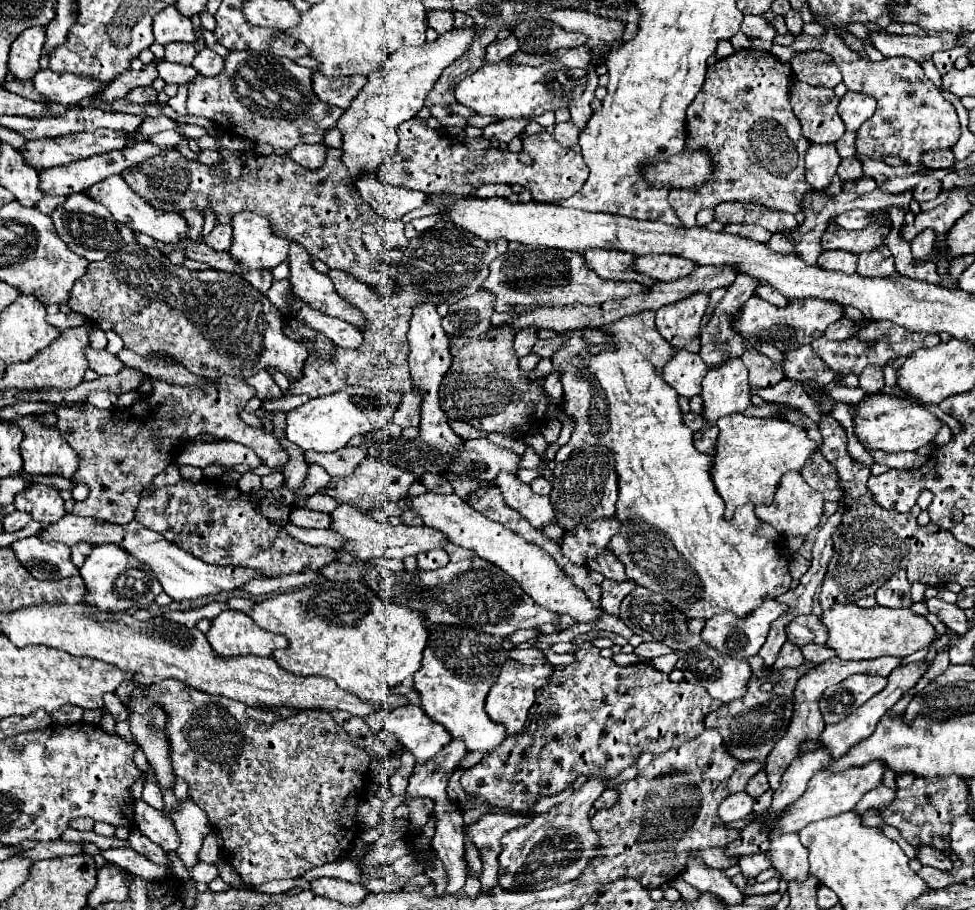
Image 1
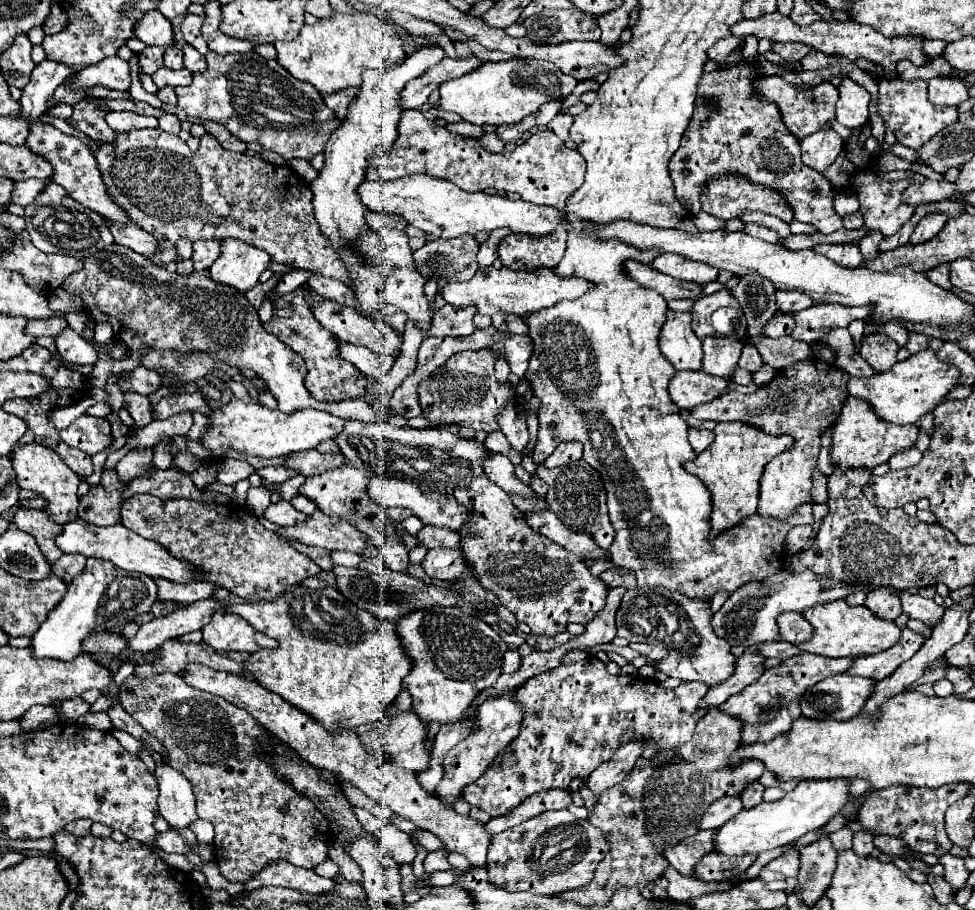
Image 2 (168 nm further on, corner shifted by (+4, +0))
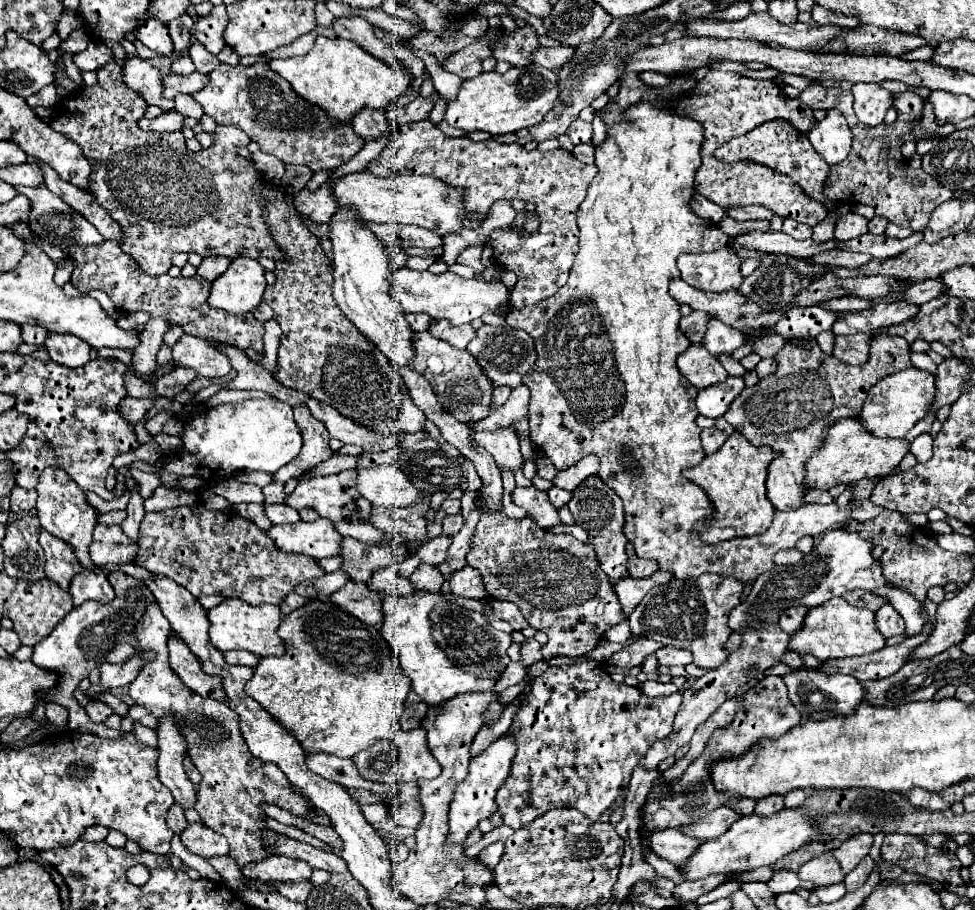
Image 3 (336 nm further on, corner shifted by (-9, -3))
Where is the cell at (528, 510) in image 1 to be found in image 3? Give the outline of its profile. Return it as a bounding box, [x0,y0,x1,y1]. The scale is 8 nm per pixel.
[472,428,524,472]

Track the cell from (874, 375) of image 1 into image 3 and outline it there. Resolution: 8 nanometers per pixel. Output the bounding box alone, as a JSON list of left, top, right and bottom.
[834,334,870,366]

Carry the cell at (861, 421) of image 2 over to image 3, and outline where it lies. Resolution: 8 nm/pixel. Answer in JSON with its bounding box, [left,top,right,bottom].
[806,418,910,488]

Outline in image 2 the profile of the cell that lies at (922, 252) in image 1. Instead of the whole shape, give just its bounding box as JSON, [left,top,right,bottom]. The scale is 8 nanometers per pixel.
[911,213,947,243]

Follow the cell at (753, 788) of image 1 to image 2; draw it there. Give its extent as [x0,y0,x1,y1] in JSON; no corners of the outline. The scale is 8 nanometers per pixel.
[741,781,765,809]

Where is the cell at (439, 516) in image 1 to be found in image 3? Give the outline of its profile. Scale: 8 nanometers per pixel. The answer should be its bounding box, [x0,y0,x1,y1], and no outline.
[358,464,422,506]

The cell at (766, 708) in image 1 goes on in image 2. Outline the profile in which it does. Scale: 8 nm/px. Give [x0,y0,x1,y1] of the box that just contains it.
[719,653,857,745]

